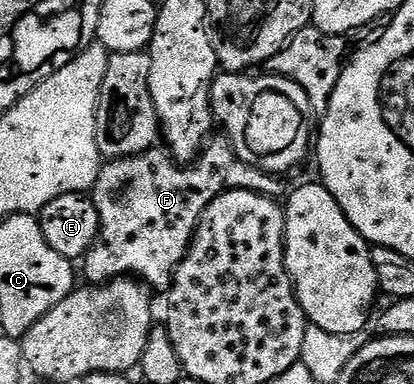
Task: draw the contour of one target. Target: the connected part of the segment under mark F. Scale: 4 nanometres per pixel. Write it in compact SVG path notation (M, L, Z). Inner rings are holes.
M227 139L209 140L196 160L191 163L178 163L175 157L160 147L153 147L142 155L123 157L117 161L105 160L100 166L98 179L90 190L92 202L98 211L100 230L96 242L82 258L83 280L85 277L88 280L85 282L92 285L104 285L118 277L131 275L153 290L167 291L172 286L172 274L182 263L188 248L192 246L192 236L196 234L200 216L211 201L218 199L218 195L228 189L245 189L264 193L267 197L279 198L280 181L279 176L266 174L237 159L236 152Z

